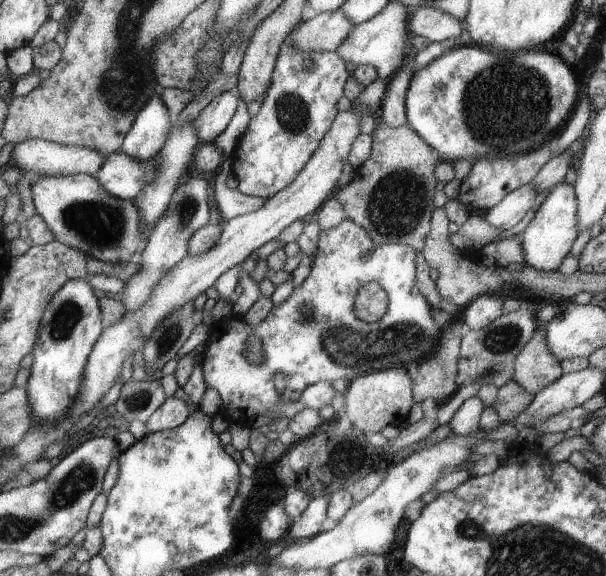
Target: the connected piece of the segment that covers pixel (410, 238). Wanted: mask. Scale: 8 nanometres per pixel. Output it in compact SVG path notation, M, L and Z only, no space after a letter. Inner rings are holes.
M380 122L370 135L373 138L371 157L356 170L352 182L335 191L335 198L342 203L347 219L364 227L376 245L400 243L422 252L431 234L431 216L435 212L432 198L438 190L434 168L441 156L408 124L394 127Z

